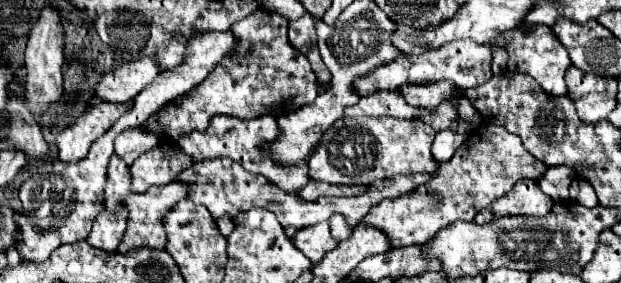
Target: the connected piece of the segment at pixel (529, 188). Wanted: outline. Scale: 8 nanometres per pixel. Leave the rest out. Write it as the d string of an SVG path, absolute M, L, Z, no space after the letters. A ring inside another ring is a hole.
M522 179L508 191L508 195L496 199L480 215L476 215L476 223L488 223L492 219L504 215L530 215L530 217L544 217L552 209L552 199L540 191L536 181Z

